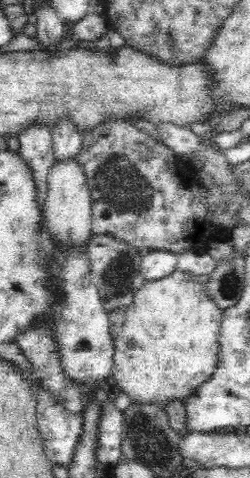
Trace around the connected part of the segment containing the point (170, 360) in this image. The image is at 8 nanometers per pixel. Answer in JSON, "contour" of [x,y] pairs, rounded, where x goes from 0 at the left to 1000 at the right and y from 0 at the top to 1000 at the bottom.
{"contour":[[[708,556],[636,586],[584,588],[500,646],[492,682],[456,711],[460,762],[440,805],[460,818],[508,822],[528,839],[640,845],[652,835],[732,837],[864,772],[880,734],[868,703],[892,651],[840,615],[828,594],[804,594],[780,575]]]}

